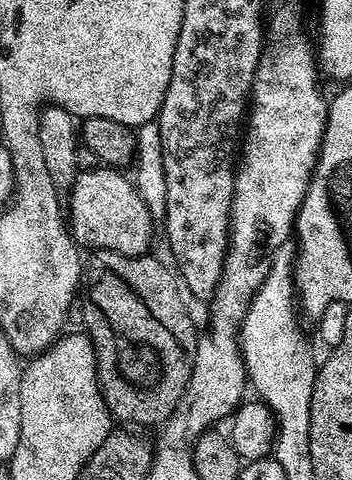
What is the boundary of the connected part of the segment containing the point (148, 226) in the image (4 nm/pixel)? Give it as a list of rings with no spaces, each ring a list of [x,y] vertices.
[[[116,167],[83,170],[71,187],[66,217],[73,238],[81,246],[95,246],[97,237],[99,248],[112,249],[127,257],[142,257],[149,252],[148,244],[152,241],[152,213],[135,184],[120,173],[123,172]]]

